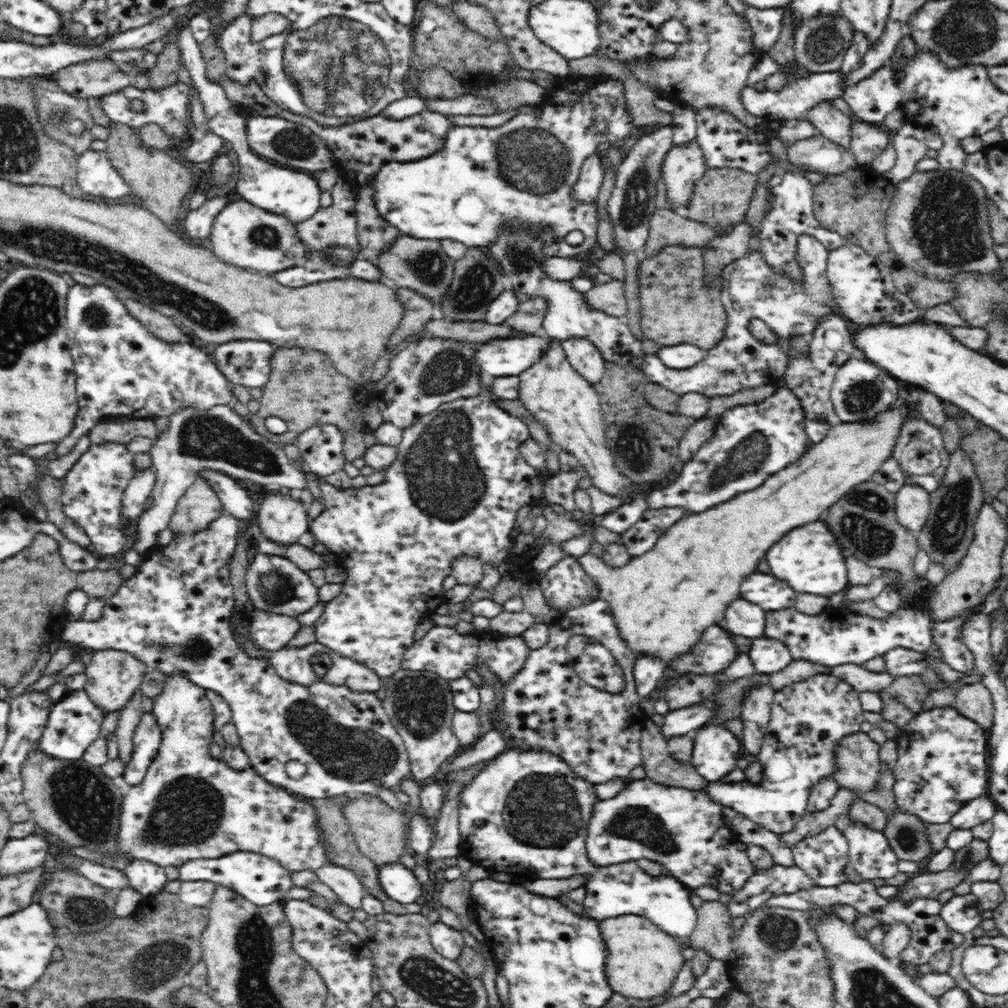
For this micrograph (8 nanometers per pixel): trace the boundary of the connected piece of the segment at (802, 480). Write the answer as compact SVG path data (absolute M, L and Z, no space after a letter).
M893 406L886 412L878 412L868 421L834 420L822 442L811 444L800 459L769 476L762 486L736 495L734 499L727 500L728 504L722 503L702 514L686 514L672 528L668 528L664 536L660 536L660 540L650 552L631 557L628 564L609 567L602 558L596 557L592 552L576 557L582 569L598 586L600 598L612 608L613 619L625 644L638 658L660 659L666 665L692 652L696 644L703 639L703 632L707 627L718 625L724 618L722 610L726 610L732 600L740 598L742 580L748 574L756 572L758 562L766 556L768 548L774 542L778 542L792 528L818 520L826 508L830 508L858 484L870 481L880 465L886 459L892 458L896 439L899 438L904 423L904 410Z

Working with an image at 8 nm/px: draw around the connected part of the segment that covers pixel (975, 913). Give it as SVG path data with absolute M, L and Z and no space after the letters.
M972 893L954 895L942 905L940 916L954 932L969 936L982 923L978 897Z

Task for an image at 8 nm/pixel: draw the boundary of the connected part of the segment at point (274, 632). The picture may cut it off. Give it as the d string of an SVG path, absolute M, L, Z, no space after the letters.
M254 608L248 615L249 639L260 649L270 652L282 650L300 630L296 617L279 615Z

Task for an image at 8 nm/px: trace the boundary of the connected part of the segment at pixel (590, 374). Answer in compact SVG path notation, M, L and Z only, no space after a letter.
M574 336L562 342L567 361L587 381L596 384L604 376L603 354L587 337Z

